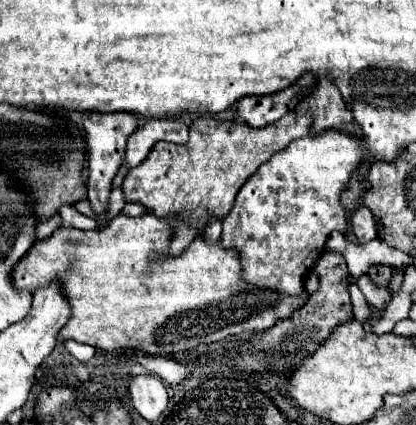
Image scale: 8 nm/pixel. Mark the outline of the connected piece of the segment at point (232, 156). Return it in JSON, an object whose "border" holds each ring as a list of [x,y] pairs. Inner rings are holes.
{"border":[[[287,113],[277,123],[267,127],[251,127],[239,121],[217,121],[213,117],[197,117],[189,129],[189,141],[183,145],[157,141],[145,161],[131,169],[123,181],[127,201],[137,201],[147,207],[147,213],[169,217],[181,215],[185,221],[177,227],[171,243],[171,255],[179,255],[191,239],[195,239],[209,215],[223,219],[235,201],[241,185],[265,163],[275,151],[281,151],[289,141],[311,133],[313,115]]]}

